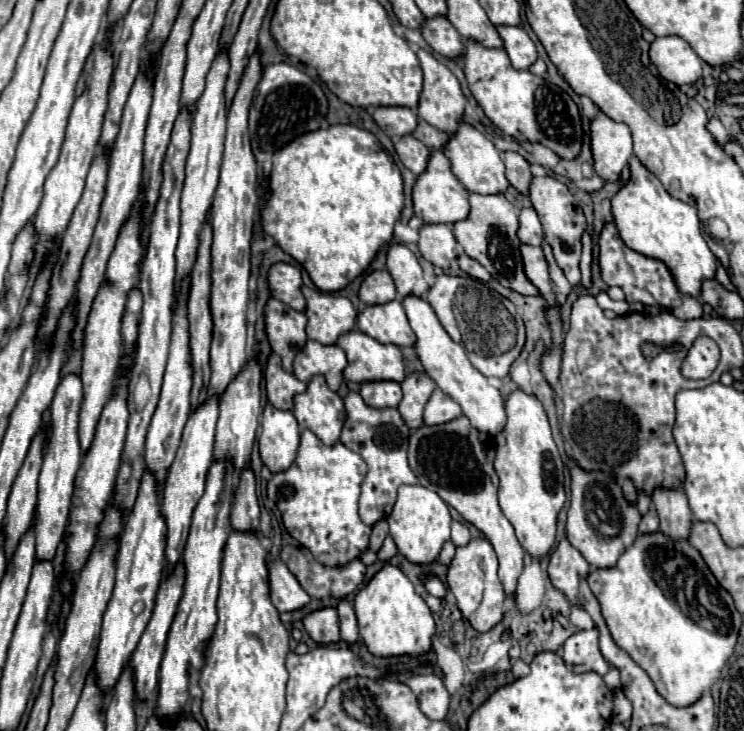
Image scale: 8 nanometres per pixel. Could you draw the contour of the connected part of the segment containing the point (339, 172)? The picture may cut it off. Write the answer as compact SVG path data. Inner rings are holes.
M332 125L328 129L318 129L318 131L312 131L308 135L300 135L292 143L288 143L284 149L276 151L272 161L274 161L274 167L272 167L272 173L270 173L272 195L264 203L260 203L264 233L274 237L276 243L282 247L282 251L292 255L300 265L304 263L304 269L308 271L314 285L320 287L320 291L340 291L340 289L344 289L350 281L360 277L370 267L370 263L374 261L378 249L382 249L382 245L386 245L394 235L394 225L398 223L400 213L404 209L404 179L402 179L402 173L400 173L398 165L396 165L392 156L382 149L380 141L372 133L368 133L364 129L358 129L354 125Z

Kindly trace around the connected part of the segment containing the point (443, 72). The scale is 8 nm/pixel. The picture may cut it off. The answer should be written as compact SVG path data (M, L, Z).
M420 51L418 53L422 71L424 71L424 89L420 93L420 103L418 103L418 117L428 121L432 127L446 131L448 135L458 131L458 125L464 117L464 107L466 107L466 97L462 93L460 81L454 77L454 73L442 65L432 53L428 51Z

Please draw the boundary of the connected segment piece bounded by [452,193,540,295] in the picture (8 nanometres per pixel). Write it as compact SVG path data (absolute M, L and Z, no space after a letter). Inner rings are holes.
M470 193L470 215L464 221L458 221L452 225L454 229L454 237L458 241L458 245L464 249L464 253L472 259L476 259L480 265L484 265L488 269L488 273L506 289L512 289L520 295L540 295L540 291L530 283L530 279L524 275L524 265L522 265L522 255L520 255L520 239L516 235L518 231L518 209L506 201L504 195L476 195Z

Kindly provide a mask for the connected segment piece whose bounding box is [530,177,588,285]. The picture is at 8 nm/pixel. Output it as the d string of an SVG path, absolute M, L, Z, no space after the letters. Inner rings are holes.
M534 177L532 185L530 185L530 201L532 201L532 207L536 209L536 213L540 215L540 223L544 227L546 241L552 247L558 267L564 271L570 285L578 285L580 283L578 263L580 263L580 255L582 255L580 239L588 227L588 221L586 221L582 209L578 207L578 203L576 203L574 195L568 191L568 187L554 177Z

